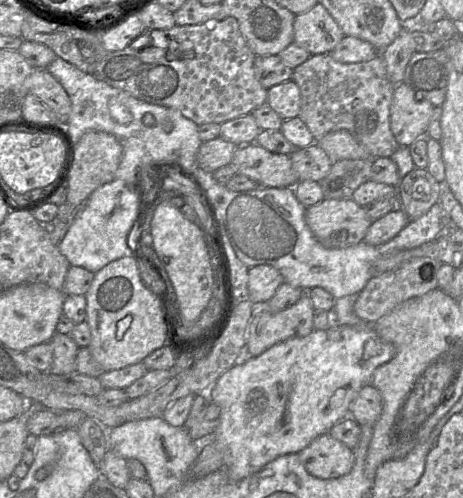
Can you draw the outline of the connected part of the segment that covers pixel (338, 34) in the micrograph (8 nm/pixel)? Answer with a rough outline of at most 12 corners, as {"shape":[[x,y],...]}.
{"shape":[[321,3],[296,15],[293,43],[311,55],[344,38]]}

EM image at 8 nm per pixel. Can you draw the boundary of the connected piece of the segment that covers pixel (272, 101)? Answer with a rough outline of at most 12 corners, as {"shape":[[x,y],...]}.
{"shape":[[291,79],[268,89],[266,103],[283,119],[298,117],[301,93]]}

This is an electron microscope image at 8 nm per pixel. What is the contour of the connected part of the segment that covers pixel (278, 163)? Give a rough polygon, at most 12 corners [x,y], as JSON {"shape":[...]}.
{"shape":[[256,143],[238,146],[231,164],[263,187],[295,187],[290,155]]}

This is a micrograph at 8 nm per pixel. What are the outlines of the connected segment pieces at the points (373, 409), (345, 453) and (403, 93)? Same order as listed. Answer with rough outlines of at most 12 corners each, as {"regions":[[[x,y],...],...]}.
{"regions":[[[372,384],[364,385],[349,406],[359,425],[374,425],[383,400]],[[328,433],[298,455],[320,479],[344,476],[353,450]],[[395,86],[390,130],[399,146],[426,137],[433,104]]]}

